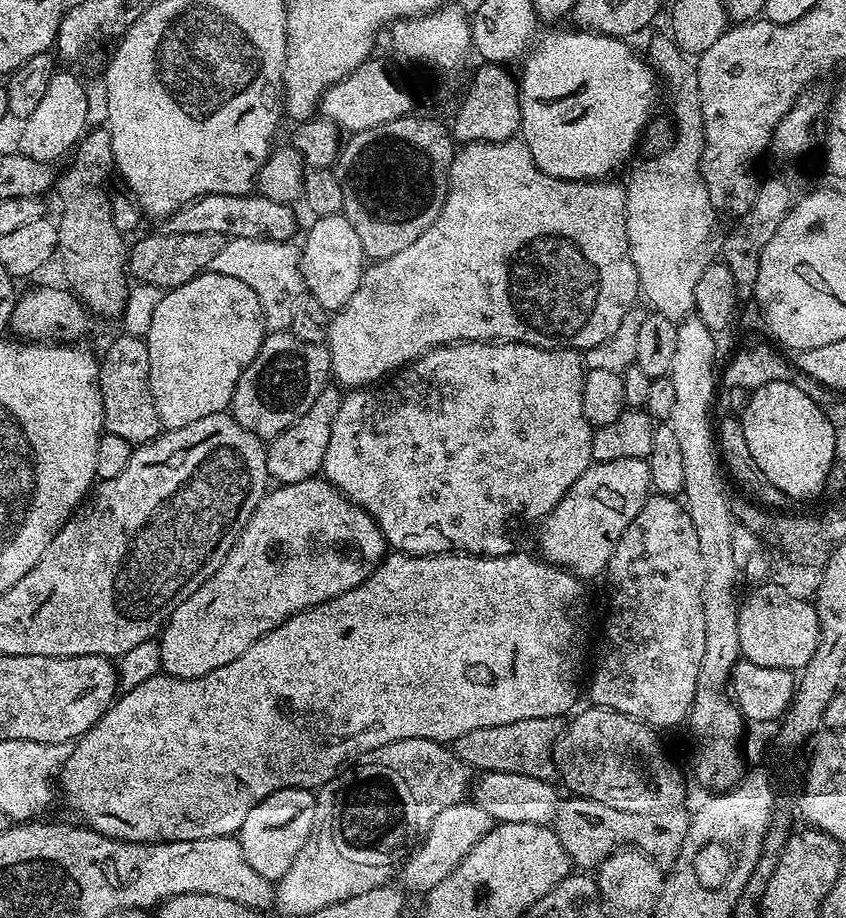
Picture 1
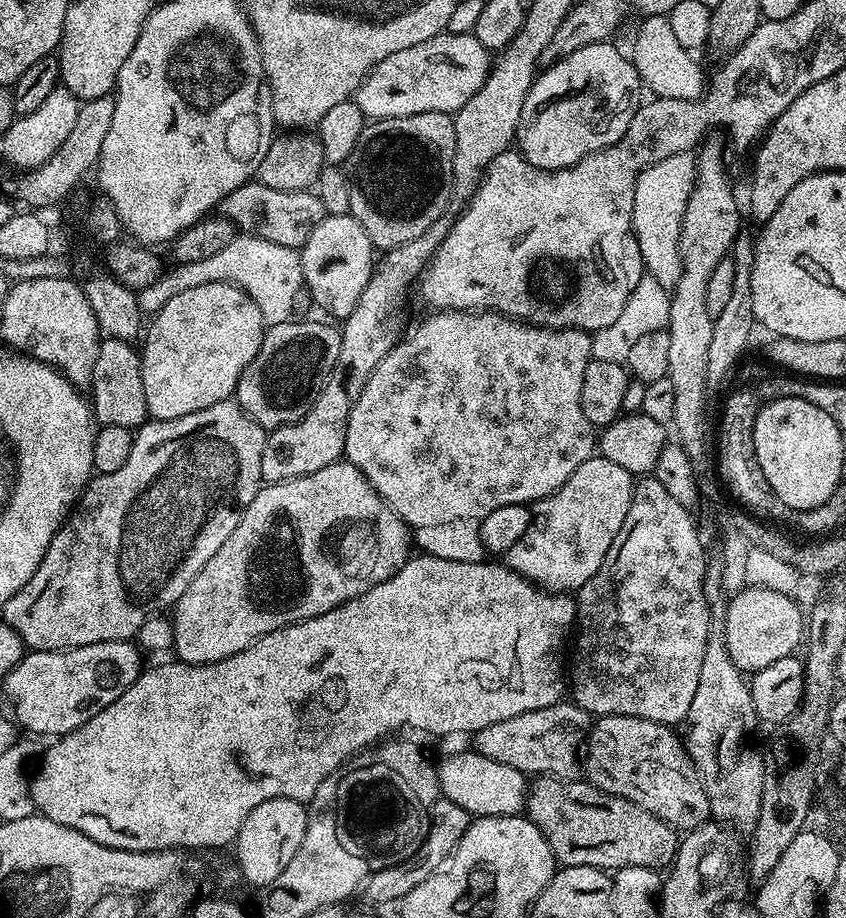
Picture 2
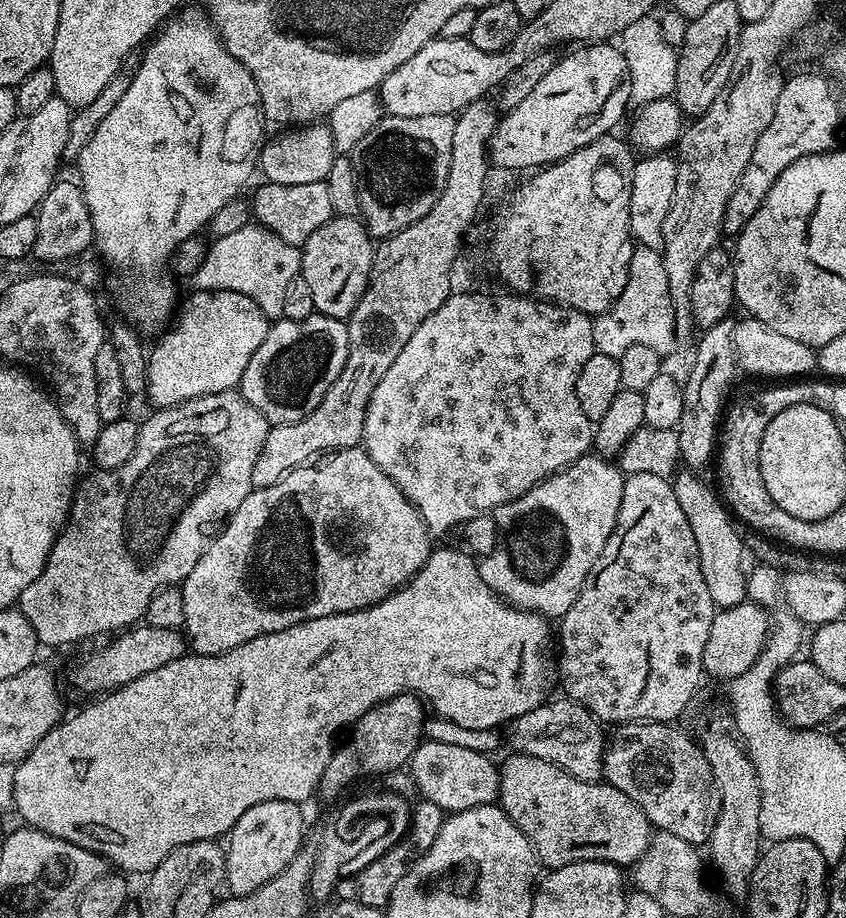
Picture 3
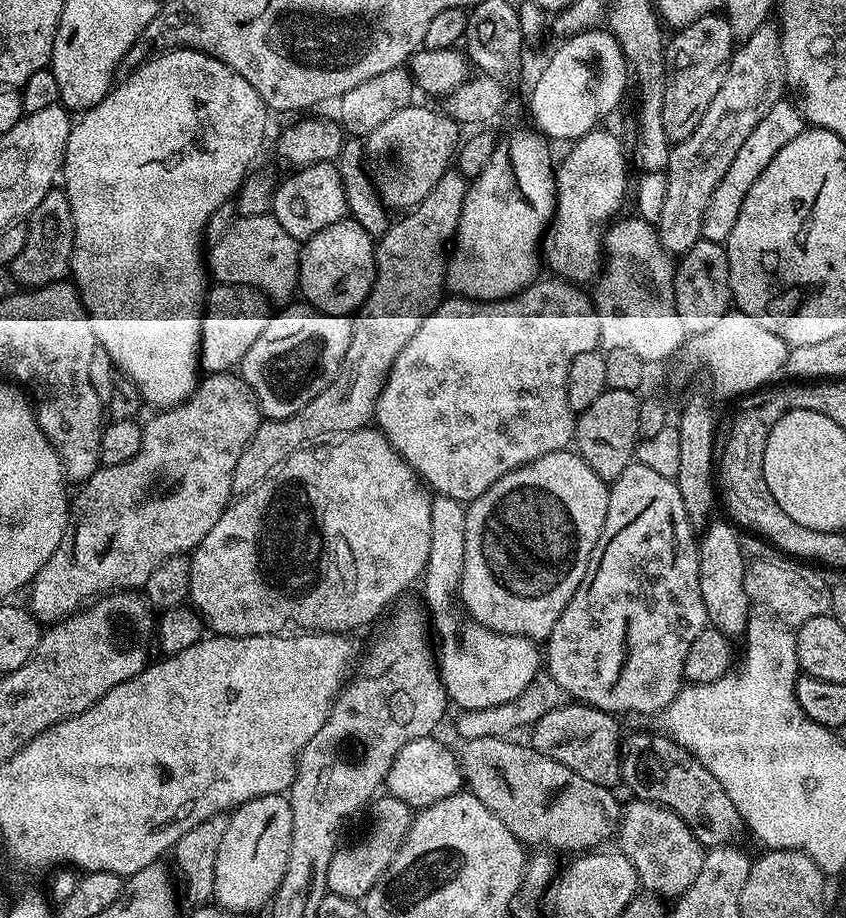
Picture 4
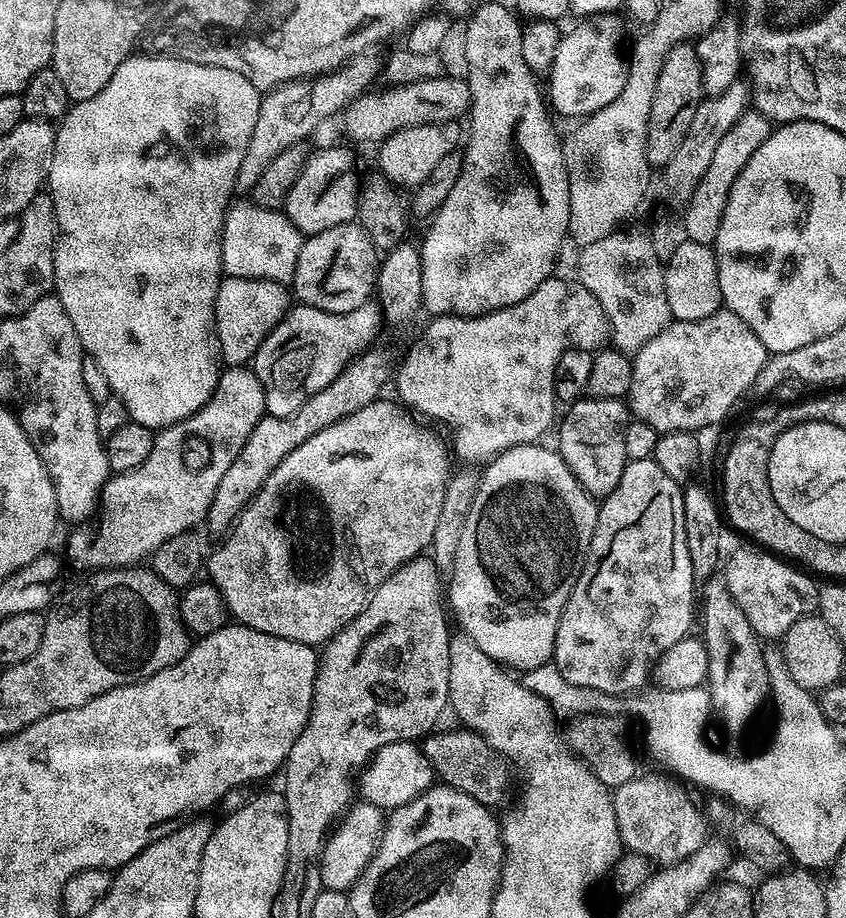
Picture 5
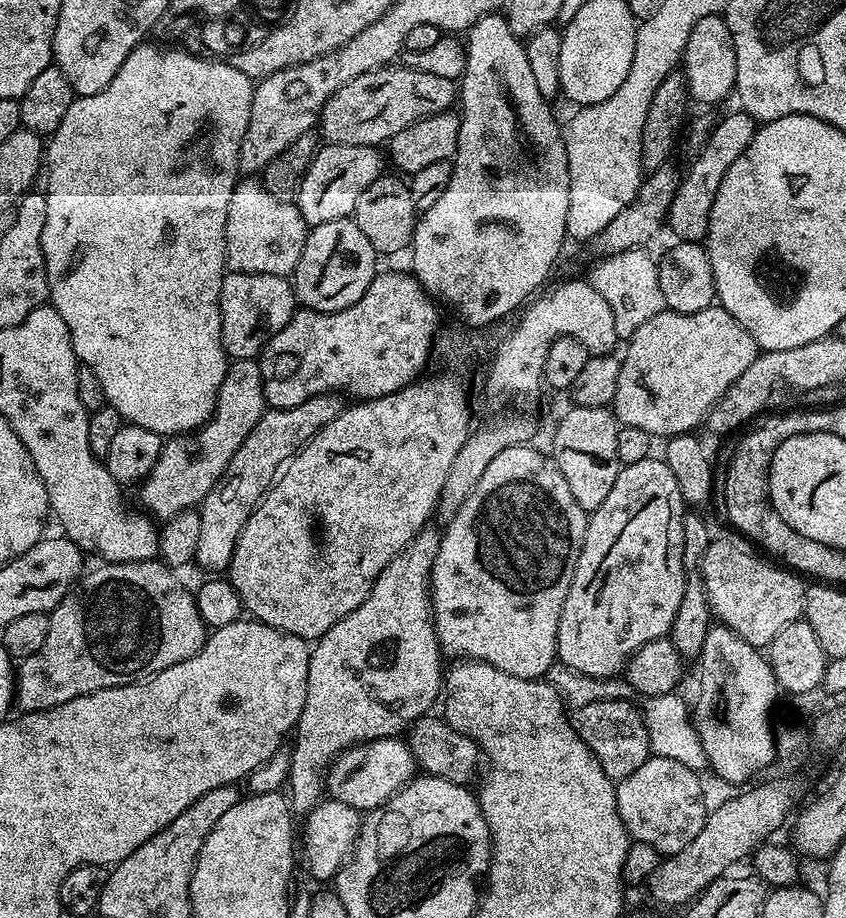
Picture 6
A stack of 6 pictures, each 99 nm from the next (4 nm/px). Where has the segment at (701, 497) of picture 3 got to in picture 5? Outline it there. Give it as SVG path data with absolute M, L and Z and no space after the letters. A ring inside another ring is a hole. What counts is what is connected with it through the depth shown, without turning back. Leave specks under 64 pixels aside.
M712 575L703 581L702 588L702 639L708 654L706 684L712 693L712 707L715 715L724 719L726 727L740 728L747 722L748 716L755 714L756 707L763 700L765 703L769 695L762 640L750 626L746 614L742 614L742 606L734 602L723 575Z

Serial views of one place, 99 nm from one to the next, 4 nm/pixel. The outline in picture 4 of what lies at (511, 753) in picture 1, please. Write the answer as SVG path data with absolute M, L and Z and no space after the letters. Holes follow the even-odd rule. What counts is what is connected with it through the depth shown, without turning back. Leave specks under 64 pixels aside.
M564 702L542 714L541 720L534 725L534 744L550 758L562 762L562 766L570 766L574 774L582 774L586 782L615 789L622 780L622 736L620 740L620 724L616 720L619 719L613 713L592 708L589 704Z

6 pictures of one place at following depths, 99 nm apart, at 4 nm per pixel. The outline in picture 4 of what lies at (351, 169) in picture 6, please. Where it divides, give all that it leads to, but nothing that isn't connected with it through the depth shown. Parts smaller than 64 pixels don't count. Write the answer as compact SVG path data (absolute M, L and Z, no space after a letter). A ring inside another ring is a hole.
M326 161L314 165L306 165L293 171L289 180L281 179L272 195L271 215L297 242L309 240L315 232L326 226L334 226L334 222L348 216L346 190L342 186L340 172L335 163Z

